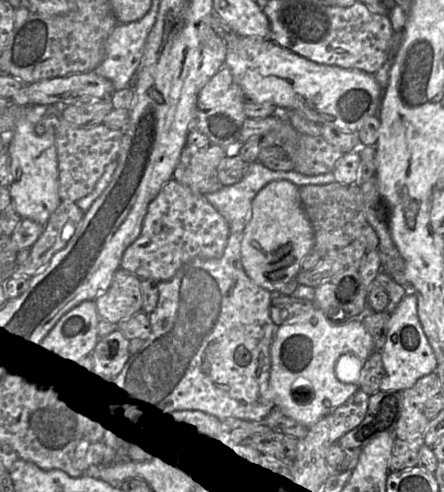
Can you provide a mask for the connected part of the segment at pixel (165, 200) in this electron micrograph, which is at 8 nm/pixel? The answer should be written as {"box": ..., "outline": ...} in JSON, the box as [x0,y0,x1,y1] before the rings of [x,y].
{"box":[120,179,229,283],"outline":[[[175,179],[168,181],[148,206],[138,238],[125,250],[120,269],[135,275],[140,280],[160,283],[170,280],[186,263],[195,258],[217,259],[225,250],[229,238],[229,225],[225,218],[203,195],[194,193],[189,187]]]}

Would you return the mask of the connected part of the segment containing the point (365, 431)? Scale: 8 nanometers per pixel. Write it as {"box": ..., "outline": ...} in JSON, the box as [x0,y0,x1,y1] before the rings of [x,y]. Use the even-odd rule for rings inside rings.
{"box":[337,391,399,465],"outline":[[[377,391],[368,399],[361,423],[342,436],[337,445],[345,452],[345,465],[356,462],[361,450],[379,436],[393,434],[398,420],[399,393]]]}

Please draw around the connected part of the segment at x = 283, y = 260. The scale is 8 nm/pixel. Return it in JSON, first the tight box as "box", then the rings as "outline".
{"box":[241,181,314,293],"outline":[[[272,181],[256,194],[241,240],[241,263],[253,283],[271,293],[279,293],[301,271],[302,260],[314,248],[314,243],[314,231],[296,184]]]}

